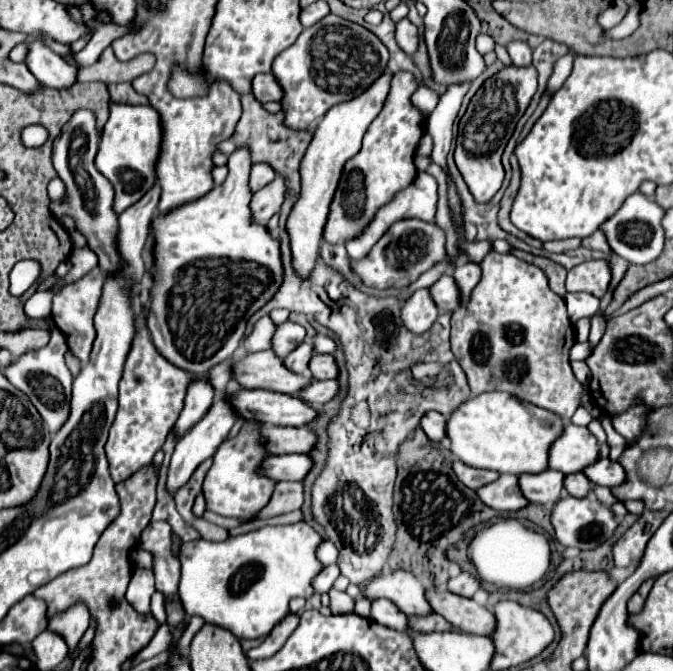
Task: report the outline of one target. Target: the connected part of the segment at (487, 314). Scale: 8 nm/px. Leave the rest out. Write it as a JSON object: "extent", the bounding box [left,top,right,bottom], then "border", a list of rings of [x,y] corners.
{"extent":[452,251,584,421],"border":[[[490,251],[490,253],[482,259],[480,269],[482,269],[482,279],[480,279],[480,283],[474,287],[470,303],[468,303],[466,307],[460,307],[460,309],[456,309],[456,311],[452,313],[452,353],[454,353],[456,361],[460,363],[460,367],[462,367],[464,373],[466,373],[466,379],[468,379],[468,385],[470,385],[472,395],[480,395],[480,393],[486,393],[486,391],[506,391],[506,393],[510,393],[510,395],[522,399],[522,401],[528,401],[528,403],[532,403],[532,405],[536,405],[536,407],[542,407],[542,409],[548,409],[548,411],[560,415],[564,421],[570,421],[570,417],[574,415],[574,411],[576,411],[578,405],[580,405],[580,397],[582,397],[582,393],[584,393],[584,385],[574,377],[574,373],[572,373],[572,369],[570,369],[570,361],[568,361],[568,351],[570,351],[570,347],[576,343],[576,335],[574,335],[574,327],[572,327],[572,323],[570,323],[570,319],[568,319],[568,315],[566,315],[566,303],[564,303],[564,299],[558,297],[558,295],[548,287],[548,279],[546,279],[546,275],[544,275],[542,269],[538,269],[536,265],[530,265],[530,263],[526,263],[526,261],[522,261],[522,259],[514,257],[514,255],[510,255],[510,253],[502,255],[502,253]]]}

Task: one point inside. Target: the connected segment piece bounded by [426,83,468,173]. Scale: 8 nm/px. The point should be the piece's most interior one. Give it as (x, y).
(439, 124)

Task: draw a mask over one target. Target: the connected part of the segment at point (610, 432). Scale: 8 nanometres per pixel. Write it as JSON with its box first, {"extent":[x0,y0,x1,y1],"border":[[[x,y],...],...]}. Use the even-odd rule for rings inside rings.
{"extent":[600,417,628,461],"border":[[[603,417],[600,421],[607,435],[607,443],[610,446],[609,458],[612,461],[618,461],[618,458],[624,452],[628,444],[626,440],[615,431],[610,418]]]}

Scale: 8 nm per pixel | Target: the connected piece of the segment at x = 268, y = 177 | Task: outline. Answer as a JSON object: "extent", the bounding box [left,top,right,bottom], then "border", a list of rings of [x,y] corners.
{"extent":[248,163,276,193],"border":[[[266,163],[252,165],[252,169],[250,169],[250,179],[248,179],[248,187],[250,187],[252,193],[254,193],[254,191],[262,189],[266,183],[270,183],[274,177],[276,177],[276,175],[274,175],[272,167],[268,167]]]}

